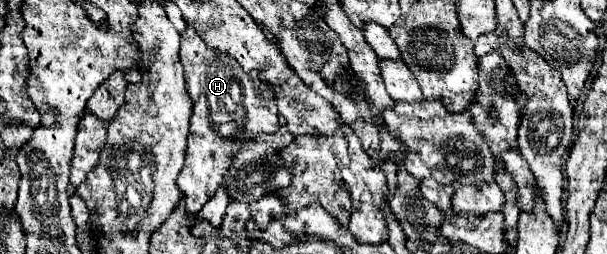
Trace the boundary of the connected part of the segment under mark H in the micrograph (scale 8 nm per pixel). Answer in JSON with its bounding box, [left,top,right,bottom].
[176,24,280,214]

